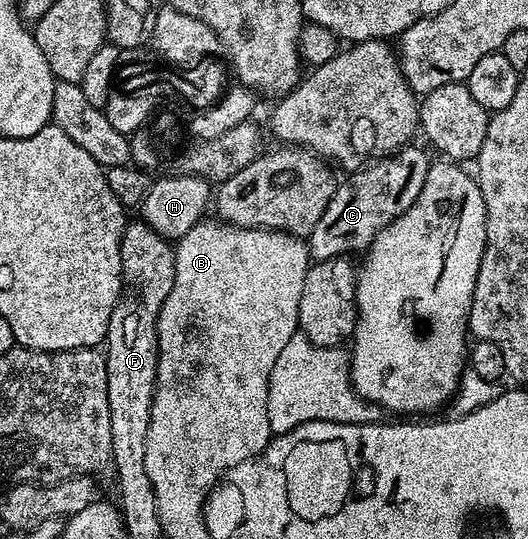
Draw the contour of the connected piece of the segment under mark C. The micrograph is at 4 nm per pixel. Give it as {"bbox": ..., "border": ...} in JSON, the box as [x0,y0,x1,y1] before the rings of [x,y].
{"bbox":[309,147,429,263],"border":[[[404,147],[389,157],[372,160],[336,184],[333,199],[329,199],[325,215],[317,219],[317,227],[313,227],[309,238],[309,253],[316,262],[327,263],[332,260],[330,257],[366,250],[385,226],[413,205],[417,195],[421,195],[421,187],[425,187],[429,168],[426,155],[415,148]]]}

